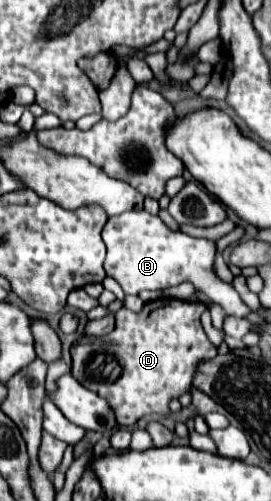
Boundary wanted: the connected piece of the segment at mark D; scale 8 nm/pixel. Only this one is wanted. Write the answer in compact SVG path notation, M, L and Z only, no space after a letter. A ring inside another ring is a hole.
M171 297L149 301L139 313L121 307L115 313L117 323L111 333L99 337L81 333L75 337L71 347L71 375L87 389L105 397L123 427L135 425L145 415L169 415L169 401L191 393L199 365L217 357L217 349L201 325L205 311L207 307L201 303ZM93 343L99 343L101 349L75 353L77 345Z

